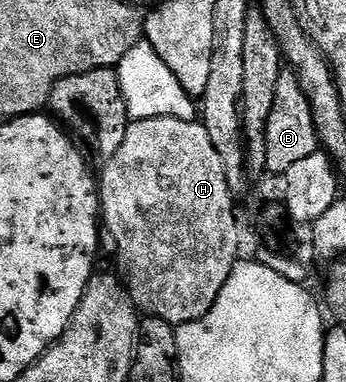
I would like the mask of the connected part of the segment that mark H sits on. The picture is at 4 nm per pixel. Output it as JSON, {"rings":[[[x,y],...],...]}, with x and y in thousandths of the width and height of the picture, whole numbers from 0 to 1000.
{"rings":[[[448,306],[445,312],[410,312],[382,317],[364,343],[364,364],[353,364],[353,385],[329,395],[329,406],[315,421],[298,424],[283,453],[283,482],[289,487],[289,565],[298,597],[312,599],[329,615],[332,634],[341,636],[341,662],[332,691],[341,696],[344,723],[353,728],[358,754],[382,777],[396,812],[408,822],[480,835],[500,856],[517,856],[538,846],[561,846],[618,804],[618,783],[653,751],[653,730],[665,730],[665,709],[682,696],[694,652],[694,599],[682,592],[682,537],[676,508],[665,479],[653,469],[653,437],[642,437],[642,414],[630,406],[630,385],[618,385],[618,372],[595,343],[595,332],[575,314],[529,317],[500,306]]]}

